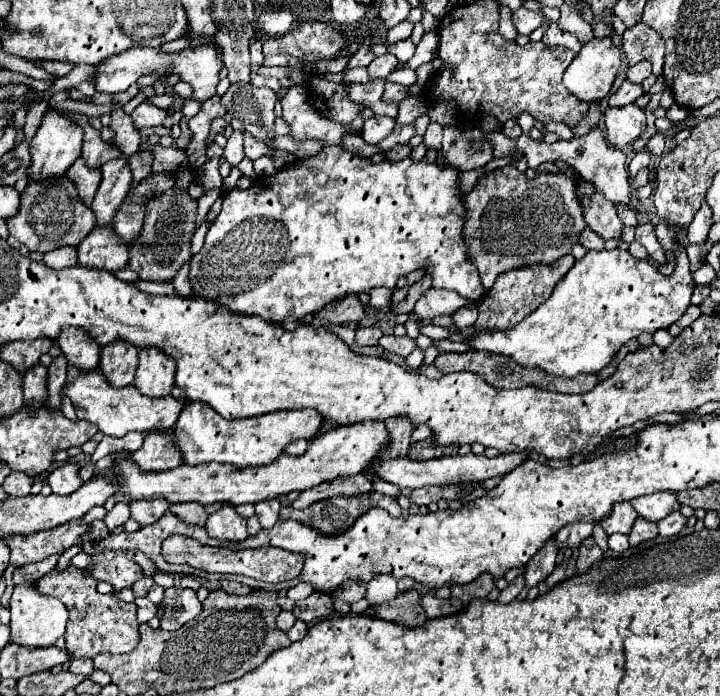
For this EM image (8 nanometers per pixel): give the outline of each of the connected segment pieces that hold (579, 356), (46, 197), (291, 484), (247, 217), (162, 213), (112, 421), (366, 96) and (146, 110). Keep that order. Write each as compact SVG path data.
M677 243L675 249L677 265L671 277L661 275L653 265L645 259L635 259L629 251L613 249L613 251L589 251L581 261L573 265L573 269L557 283L551 297L537 307L527 319L515 325L509 331L481 331L475 339L467 341L473 349L483 349L491 353L499 353L511 357L523 367L537 367L545 373L559 377L575 377L579 373L599 373L613 355L629 341L639 337L641 333L655 333L659 329L667 329L675 323L691 303L691 295L695 289L695 281L689 271L689 259L685 247Z
M67 177L49 181L29 181L21 193L21 211L7 221L9 233L19 239L29 251L47 253L65 245L77 247L95 227L93 211L79 201L75 185Z
M363 421L363 425L343 425L337 431L325 431L311 439L309 449L301 457L279 455L273 463L261 467L237 469L233 465L207 463L207 465L179 465L171 471L143 473L131 459L117 461L117 481L123 493L131 499L167 499L171 503L197 501L201 505L211 505L225 501L231 505L259 503L265 499L279 499L291 491L307 491L319 483L333 481L337 477L357 475L373 459L381 455L383 445L387 445L387 427L383 421Z
M291 87L289 93L283 97L281 101L283 105L283 119L289 123L291 127L291 137L303 141L303 139L321 139L325 143L325 149L309 159L301 159L299 163L279 169L273 177L265 177L253 183L253 187L249 189L231 189L229 193L223 195L223 209L219 213L219 217L215 219L215 223L209 227L207 237L205 237L205 245L203 249L193 255L191 259L191 287L193 287L193 295L215 301L219 305L229 307L233 313L243 313L243 315L259 315L265 321L273 321L273 323L281 323L285 317L293 317L293 319L301 319L305 315L313 315L315 311L323 309L323 305L345 297L349 293L361 293L361 291L371 291L373 287L389 287L395 289L395 283L399 277L409 275L411 271L423 269L427 275L431 275L433 279L433 287L437 289L451 289L457 291L459 295L471 299L471 301L479 301L485 295L485 289L481 285L477 267L471 263L471 259L467 257L467 245L463 239L463 225L465 225L465 203L463 203L463 193L459 189L459 171L455 171L455 167L445 165L439 167L437 161L427 163L427 161L413 161L411 157L391 163L391 161L381 161L381 163L371 163L367 157L361 157L357 153L349 153L343 151L339 147L339 141L343 135L347 135L347 131L343 129L343 125L329 121L325 117L321 117L321 113L315 113L315 109L309 103L309 95L307 89L301 87Z
M177 187L149 201L143 231L139 239L129 247L129 267L137 271L143 281L171 281L179 267L191 257L191 235L195 231L195 215L195 199L191 199L187 191L179 191Z
M97 369L89 373L79 373L73 381L65 383L61 389L61 397L71 399L79 419L97 425L103 435L111 435L111 437L123 437L131 431L149 433L153 429L169 429L175 425L181 409L185 407L183 401L177 401L171 395L159 399L143 397L133 385L115 389L105 381L103 373L99 373Z
M375 79L371 83L365 83L365 85L351 85L349 89L349 97L357 103L363 103L365 107L373 109L375 115L387 115L387 117L397 117L397 103L385 103L381 97L383 97L383 87L385 83L381 79Z
M141 103L133 113L131 113L131 119L133 119L133 125L135 129L143 129L143 127L157 127L161 125L161 121L169 117L169 113L165 109L159 109L155 105L149 105L149 103Z

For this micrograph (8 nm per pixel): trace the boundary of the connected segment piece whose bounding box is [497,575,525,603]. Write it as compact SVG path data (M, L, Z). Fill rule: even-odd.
M519 575L513 583L509 583L509 587L505 589L505 591L501 591L499 593L499 603L511 603L519 593L521 593L521 589L525 587L525 581L523 581L523 575Z

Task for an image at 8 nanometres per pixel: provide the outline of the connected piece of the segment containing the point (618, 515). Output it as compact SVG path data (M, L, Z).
M619 503L613 507L613 513L601 521L601 527L607 535L613 535L613 533L627 535L631 531L635 519L637 519L637 513L633 511L633 507L629 503Z

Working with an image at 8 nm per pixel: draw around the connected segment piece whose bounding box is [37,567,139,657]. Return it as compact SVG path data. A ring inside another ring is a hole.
M67 567L63 573L51 571L37 581L37 589L43 595L61 599L69 609L69 623L65 631L67 651L73 657L95 657L99 653L131 653L139 641L137 605L123 603L115 595L97 593L97 581L77 567Z

